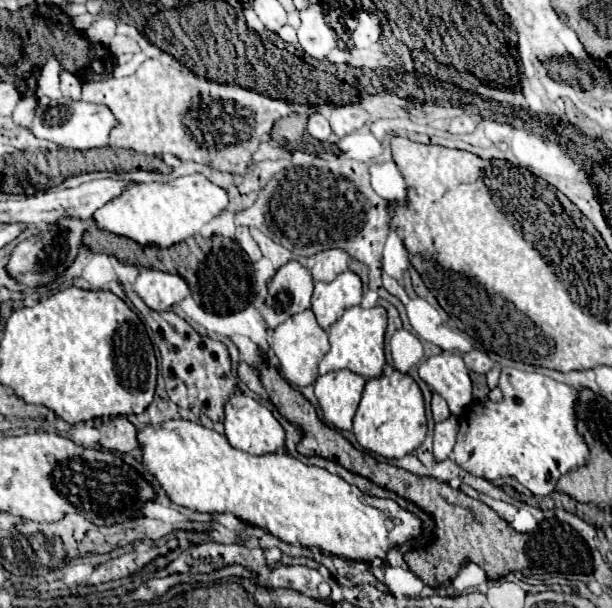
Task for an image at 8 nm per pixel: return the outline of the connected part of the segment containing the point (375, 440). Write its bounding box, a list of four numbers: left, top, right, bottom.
[354,370,426,458]

